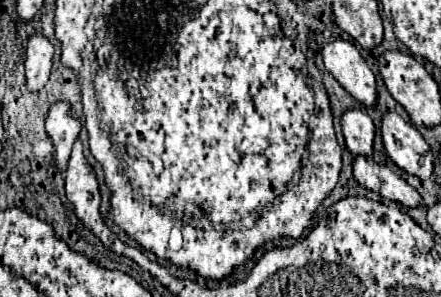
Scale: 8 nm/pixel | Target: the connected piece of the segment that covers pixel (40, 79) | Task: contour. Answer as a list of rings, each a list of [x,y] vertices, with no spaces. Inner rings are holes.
[[[35,33],[29,37],[27,59],[25,59],[25,77],[29,91],[39,91],[49,81],[49,73],[53,67],[53,43],[43,35]]]

